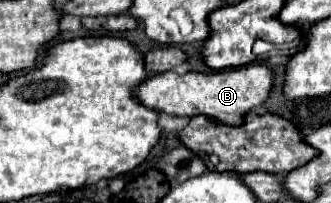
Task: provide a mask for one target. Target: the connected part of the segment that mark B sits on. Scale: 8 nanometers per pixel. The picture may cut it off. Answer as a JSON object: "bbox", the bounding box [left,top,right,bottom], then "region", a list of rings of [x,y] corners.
{"bbox":[135,64,275,126],"region":[[[249,64],[221,72],[187,72],[187,74],[163,72],[147,78],[147,82],[143,82],[135,90],[135,94],[147,108],[155,108],[165,114],[173,116],[205,114],[223,124],[239,126],[243,124],[243,116],[249,110],[263,106],[267,102],[273,90],[273,78],[275,78],[273,70],[265,64]]]}

